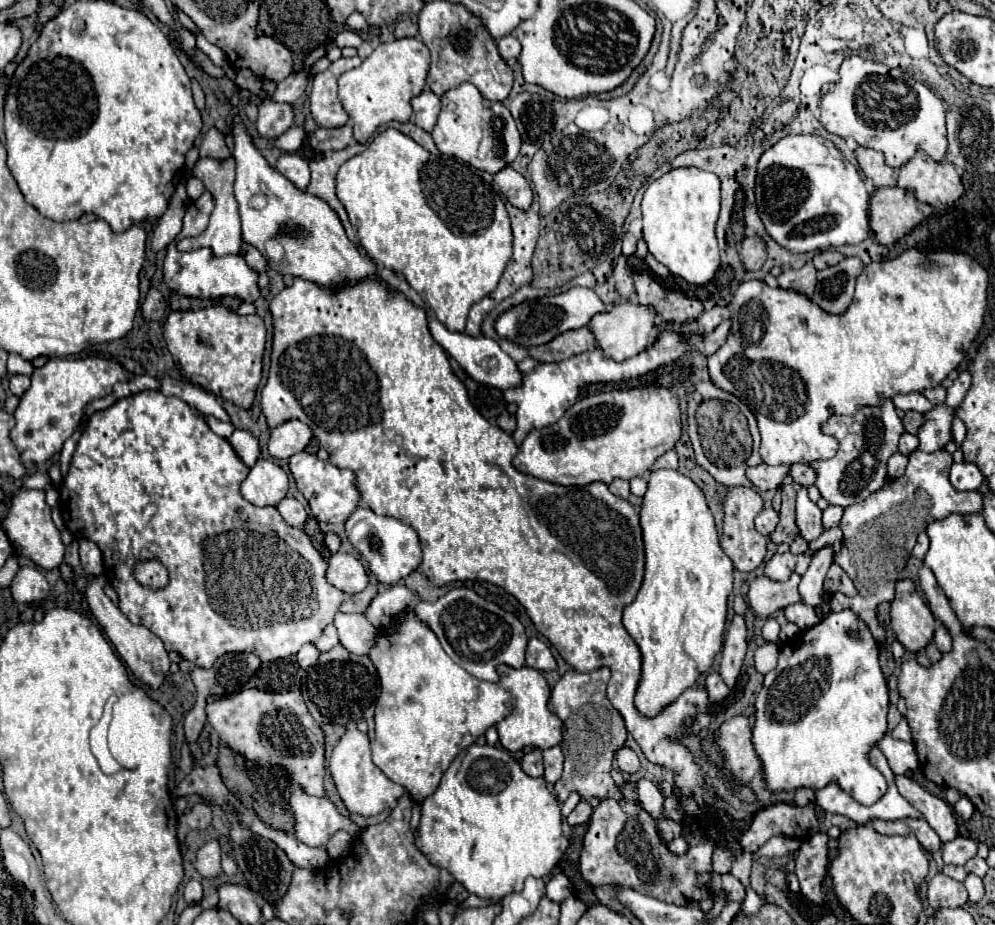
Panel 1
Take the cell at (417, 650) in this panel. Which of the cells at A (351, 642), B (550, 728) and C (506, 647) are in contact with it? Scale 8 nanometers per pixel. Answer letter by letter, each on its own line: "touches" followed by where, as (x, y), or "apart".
A: touches (374, 644)
B: touches (513, 701)
C: touches (446, 652)

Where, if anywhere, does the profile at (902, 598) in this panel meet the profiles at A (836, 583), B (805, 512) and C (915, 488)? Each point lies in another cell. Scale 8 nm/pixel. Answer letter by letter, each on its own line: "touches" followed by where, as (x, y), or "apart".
A: apart
B: apart
C: touches (895, 588)

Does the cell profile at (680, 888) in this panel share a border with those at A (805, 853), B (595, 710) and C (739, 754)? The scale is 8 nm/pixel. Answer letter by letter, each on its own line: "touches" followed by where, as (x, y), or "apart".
A: apart
B: touches (613, 796)
C: apart

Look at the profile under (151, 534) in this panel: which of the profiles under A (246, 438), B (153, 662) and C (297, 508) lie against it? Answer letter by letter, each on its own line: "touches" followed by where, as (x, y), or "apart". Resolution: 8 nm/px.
A: touches (238, 455)
B: touches (144, 627)
C: touches (286, 521)

